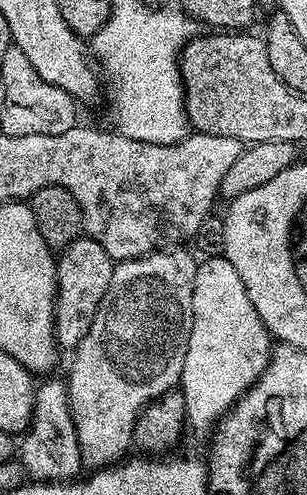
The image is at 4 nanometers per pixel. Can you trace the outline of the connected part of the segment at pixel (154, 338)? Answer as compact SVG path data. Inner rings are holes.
M174 246L115 263L108 294L104 294L104 302L100 302L96 318L92 318L92 327L84 334L84 342L73 349L74 361L68 375L70 409L76 422L82 463L87 469L97 470L119 463L131 451L134 427L146 405L179 387L192 330L192 294L199 265L199 261L194 260L195 253L184 249Z

